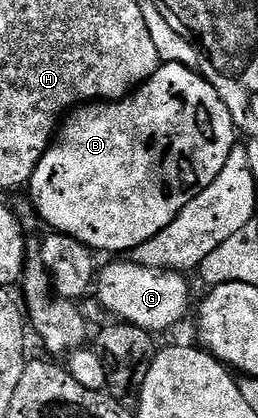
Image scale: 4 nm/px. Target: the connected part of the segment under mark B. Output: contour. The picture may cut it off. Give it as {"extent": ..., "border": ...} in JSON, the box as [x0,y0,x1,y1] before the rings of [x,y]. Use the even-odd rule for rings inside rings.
{"extent":[28,63,236,253],"border":[[[162,63],[157,73],[129,97],[117,101],[83,103],[73,108],[57,128],[50,148],[36,165],[28,184],[28,192],[30,191],[31,197],[34,198],[34,207],[38,210],[39,217],[57,234],[72,237],[95,253],[101,251],[132,253],[137,247],[144,245],[144,241],[156,237],[160,229],[172,225],[172,221],[182,212],[184,205],[188,205],[201,191],[208,189],[212,181],[216,181],[220,169],[224,169],[224,161],[228,161],[228,153],[232,153],[232,149],[236,146],[234,135],[236,136],[236,128],[232,121],[232,113],[228,113],[228,105],[220,101],[220,93],[216,93],[214,86],[195,68],[186,67],[182,63]]]}

